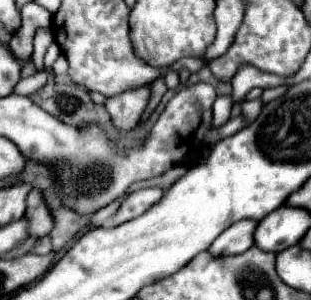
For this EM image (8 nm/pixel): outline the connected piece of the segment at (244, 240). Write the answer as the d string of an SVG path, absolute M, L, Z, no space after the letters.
M237 221L213 241L213 245L209 247L209 253L215 257L221 257L221 255L239 255L247 251L255 243L253 239L255 227L257 227L257 221Z

